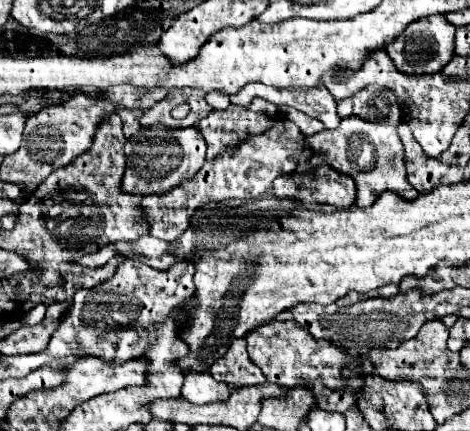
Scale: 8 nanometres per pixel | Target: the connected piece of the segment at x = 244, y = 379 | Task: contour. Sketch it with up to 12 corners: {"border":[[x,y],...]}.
{"border":[[244,339],[210,365],[214,379],[232,387],[266,383]]}

